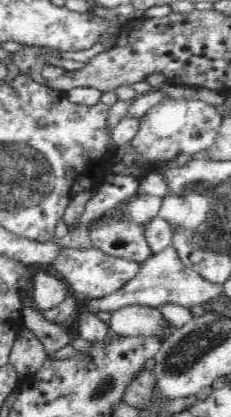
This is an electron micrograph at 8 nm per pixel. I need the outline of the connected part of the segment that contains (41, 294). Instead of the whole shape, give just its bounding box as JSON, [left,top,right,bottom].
[32,269,69,312]

